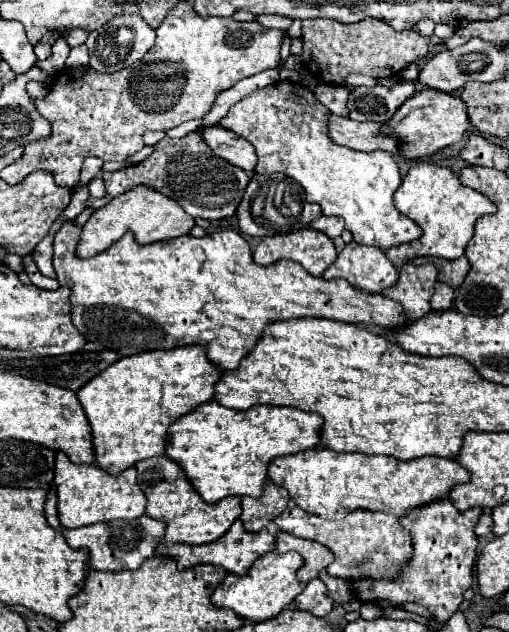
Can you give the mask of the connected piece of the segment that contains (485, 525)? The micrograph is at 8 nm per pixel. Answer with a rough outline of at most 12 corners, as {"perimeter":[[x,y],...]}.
{"perimeter":[[485,512],[481,516],[475,534],[487,536],[493,530],[493,518]]}

